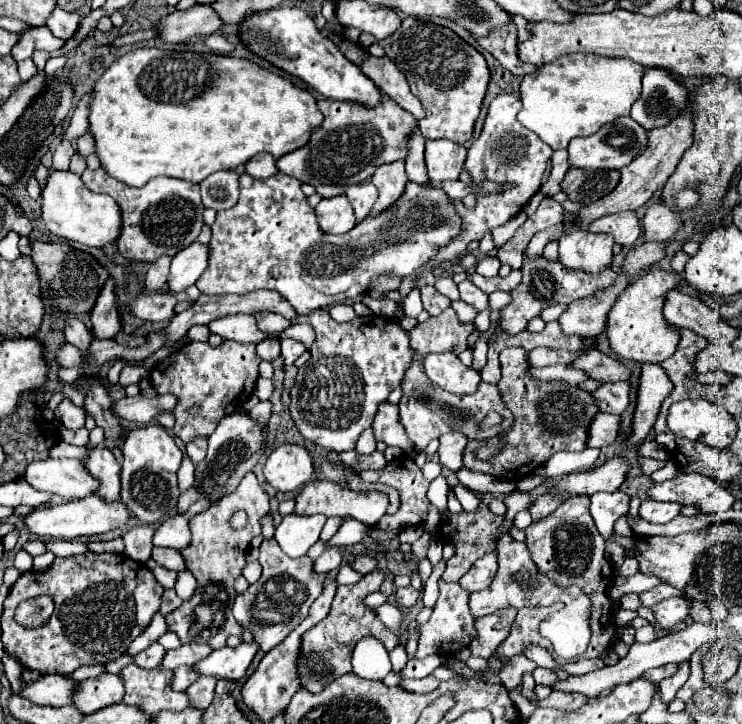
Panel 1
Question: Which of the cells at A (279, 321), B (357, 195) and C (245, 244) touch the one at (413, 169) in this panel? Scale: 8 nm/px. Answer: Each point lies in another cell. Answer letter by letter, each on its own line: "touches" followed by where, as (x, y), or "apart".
A: apart
B: apart
C: touches (418, 183)

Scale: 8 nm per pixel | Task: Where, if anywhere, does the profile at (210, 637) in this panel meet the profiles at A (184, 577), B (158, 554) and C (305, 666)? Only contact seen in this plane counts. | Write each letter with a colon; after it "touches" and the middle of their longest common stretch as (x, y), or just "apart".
A: touches (195, 581)
B: touches (183, 559)
C: apart

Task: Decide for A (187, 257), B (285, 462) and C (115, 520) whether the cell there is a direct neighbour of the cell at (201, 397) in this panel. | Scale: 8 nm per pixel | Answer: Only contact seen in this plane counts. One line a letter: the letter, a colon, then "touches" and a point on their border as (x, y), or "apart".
A: apart
B: apart
C: apart

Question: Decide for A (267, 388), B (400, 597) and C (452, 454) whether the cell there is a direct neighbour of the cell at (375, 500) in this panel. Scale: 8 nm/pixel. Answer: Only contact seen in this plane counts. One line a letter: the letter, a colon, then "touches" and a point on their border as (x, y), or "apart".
A: apart
B: apart
C: apart

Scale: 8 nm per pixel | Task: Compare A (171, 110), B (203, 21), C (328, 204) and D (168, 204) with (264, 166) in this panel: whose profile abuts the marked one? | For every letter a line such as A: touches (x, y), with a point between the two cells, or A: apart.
A: touches (256, 155)
B: apart
C: apart
D: apart

